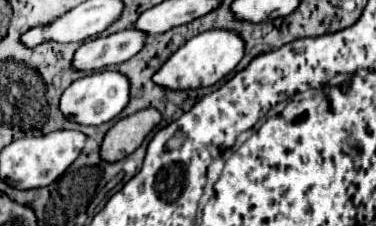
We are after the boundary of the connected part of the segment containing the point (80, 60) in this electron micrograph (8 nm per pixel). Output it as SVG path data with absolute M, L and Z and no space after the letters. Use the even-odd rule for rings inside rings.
M134 27L112 33L108 37L90 39L84 45L80 45L80 49L76 51L72 67L92 71L92 69L124 63L144 49L146 39L148 39L148 33Z

